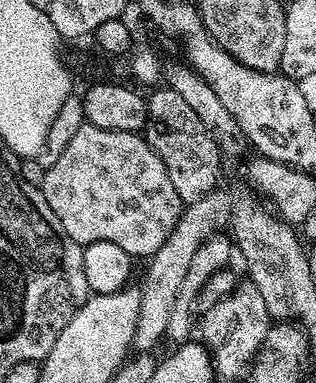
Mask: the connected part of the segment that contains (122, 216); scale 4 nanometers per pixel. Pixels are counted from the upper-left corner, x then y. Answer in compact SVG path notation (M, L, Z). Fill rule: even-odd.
M87 122L82 129L78 129L78 133L74 133L62 157L46 168L42 190L46 205L54 209L54 217L62 221L62 229L70 233L75 243L87 245L94 241L111 241L133 257L151 257L157 253L179 224L182 212L178 189L174 189L174 181L170 181L166 165L162 165L158 153L154 153L143 134L98 129Z

